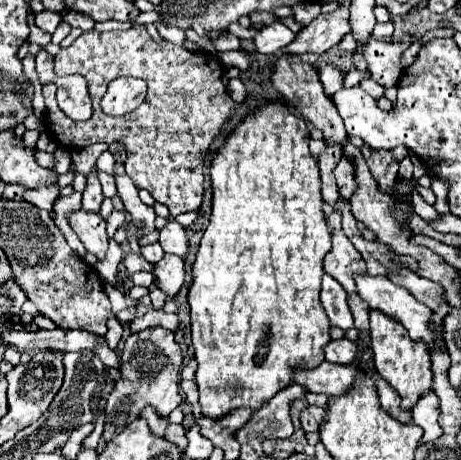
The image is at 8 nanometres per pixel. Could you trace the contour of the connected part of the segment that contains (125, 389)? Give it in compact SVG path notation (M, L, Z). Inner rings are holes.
M157 326L137 334L129 334L121 352L121 380L115 382L105 406L103 440L109 442L109 438L113 438L113 432L121 432L129 422L141 418L141 412L147 406L153 406L161 418L167 418L169 412L183 402L179 394L181 364L183 354L171 330Z

